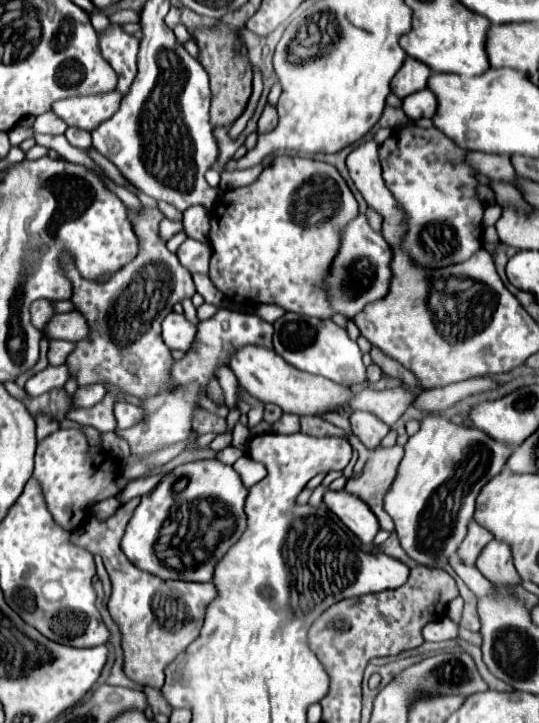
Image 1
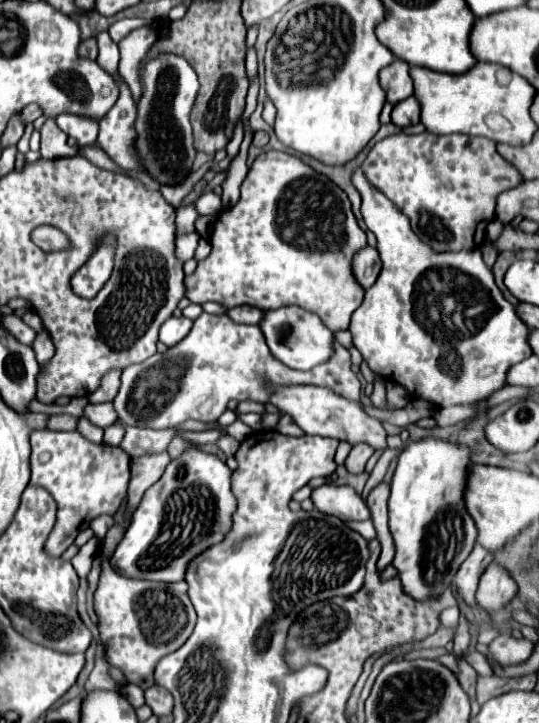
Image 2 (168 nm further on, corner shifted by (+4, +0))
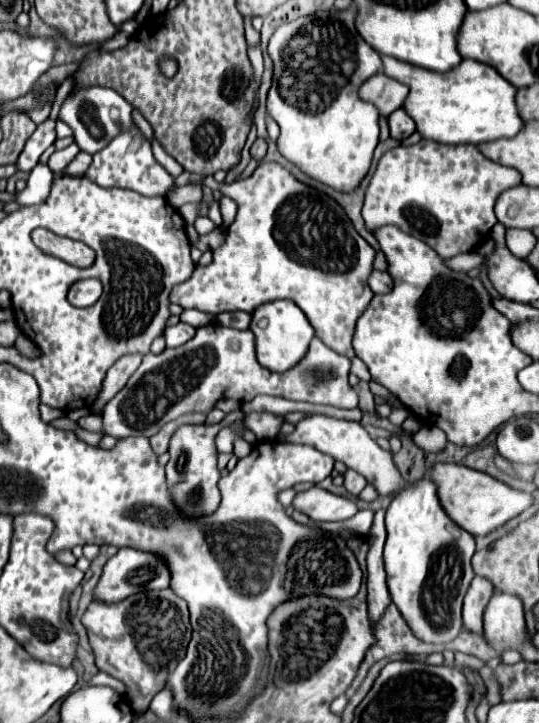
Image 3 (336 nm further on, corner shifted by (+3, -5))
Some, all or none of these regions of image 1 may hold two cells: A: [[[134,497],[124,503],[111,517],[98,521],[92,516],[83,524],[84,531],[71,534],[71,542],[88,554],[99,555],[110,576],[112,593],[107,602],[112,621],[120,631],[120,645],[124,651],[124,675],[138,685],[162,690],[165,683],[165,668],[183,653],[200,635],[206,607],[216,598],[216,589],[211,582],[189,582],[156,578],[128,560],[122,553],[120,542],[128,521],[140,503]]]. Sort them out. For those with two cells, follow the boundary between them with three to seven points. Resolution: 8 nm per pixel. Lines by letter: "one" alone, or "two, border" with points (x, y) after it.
A: one

